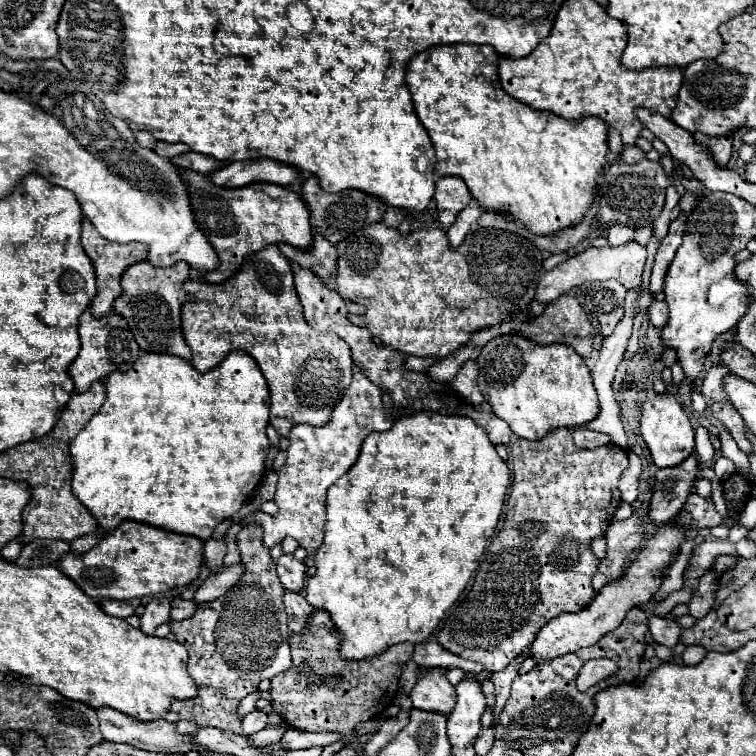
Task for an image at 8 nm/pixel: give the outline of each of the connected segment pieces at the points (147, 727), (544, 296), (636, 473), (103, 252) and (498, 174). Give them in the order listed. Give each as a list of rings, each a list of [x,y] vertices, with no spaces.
[[[110,707],[97,709],[96,713],[101,723],[101,733],[111,743],[127,743],[161,753],[187,753],[195,749],[189,739],[175,733],[173,723],[167,723],[165,719],[137,721]]]
[[[631,241],[623,247],[603,247],[603,249],[585,249],[573,257],[569,257],[565,263],[559,263],[557,267],[549,269],[537,283],[535,289],[535,301],[549,305],[551,301],[555,301],[559,295],[567,293],[571,287],[581,285],[585,281],[603,281],[603,279],[617,279],[625,289],[633,289],[641,283],[641,273],[645,267],[645,259],[647,259],[647,251],[645,247],[641,247],[639,243]]]
[[[629,451],[629,467],[623,471],[621,479],[619,479],[619,491],[621,491],[621,499],[627,503],[633,503],[639,495],[639,477],[641,477],[641,459],[639,455]]]
[[[83,219],[81,245],[83,245],[85,253],[91,257],[93,267],[95,267],[95,273],[97,273],[97,295],[95,295],[95,299],[93,299],[93,303],[91,303],[91,313],[93,313],[95,317],[103,317],[103,315],[107,315],[107,313],[113,309],[113,301],[121,295],[121,285],[119,285],[121,273],[123,273],[131,263],[145,261],[145,259],[147,259],[147,245],[135,243],[133,247],[129,247],[129,245],[111,243],[111,241],[107,241],[107,239],[103,239],[103,237],[95,231],[95,227],[91,227],[91,221],[89,221],[89,219]]]
[[[435,45],[417,53],[407,63],[407,85],[415,113],[435,147],[435,173],[439,177],[461,177],[473,199],[477,199],[485,211],[505,209],[537,235],[555,233],[579,223],[591,207],[597,173],[607,163],[607,123],[599,117],[567,121],[549,111],[523,105],[503,91],[497,65],[499,53],[489,45]]]

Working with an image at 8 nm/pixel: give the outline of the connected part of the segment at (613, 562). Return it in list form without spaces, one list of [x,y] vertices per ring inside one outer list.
[[[633,513],[625,521],[611,521],[605,533],[607,539],[607,557],[601,559],[601,565],[593,577],[593,587],[599,593],[607,583],[617,581],[627,565],[631,563],[629,557],[637,555],[643,549],[645,539],[643,521],[637,513]]]

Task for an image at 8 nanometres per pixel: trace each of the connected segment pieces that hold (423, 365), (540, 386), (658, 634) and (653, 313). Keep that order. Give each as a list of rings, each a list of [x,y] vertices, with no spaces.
[[[409,357],[409,363],[405,359],[405,371],[425,371],[429,369],[437,359],[417,359],[417,357]]]
[[[497,335],[491,339],[477,357],[479,363],[479,389],[485,399],[491,403],[497,417],[509,423],[515,435],[525,439],[541,439],[547,431],[555,427],[575,427],[589,423],[599,413],[597,391],[593,387],[591,371],[585,365],[585,359],[575,353],[573,347],[551,343],[539,345],[525,339],[523,335]]]
[[[651,615],[649,617],[649,631],[653,641],[667,645],[667,647],[675,647],[679,643],[679,637],[683,633],[683,627],[677,623],[677,619],[669,619],[669,617],[657,617]]]
[[[653,301],[653,305],[649,307],[649,321],[651,321],[655,327],[663,329],[665,323],[667,323],[667,315],[669,315],[667,303],[665,303],[665,301]]]

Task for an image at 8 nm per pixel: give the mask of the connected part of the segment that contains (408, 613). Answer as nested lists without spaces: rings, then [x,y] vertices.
[[[417,411],[415,415],[397,419],[389,431],[371,433],[363,441],[357,463],[347,471],[347,475],[343,475],[335,485],[331,485],[327,493],[327,527],[325,527],[323,543],[315,555],[317,575],[307,581],[307,601],[311,603],[311,607],[329,611],[333,623],[343,633],[343,643],[341,643],[343,659],[367,659],[403,641],[421,643],[437,629],[445,611],[457,601],[461,591],[467,587],[473,571],[479,567],[487,539],[493,535],[497,521],[501,517],[507,487],[509,487],[507,463],[497,455],[495,445],[489,441],[485,429],[479,427],[475,421],[471,421],[471,417],[441,415],[435,411]]]

